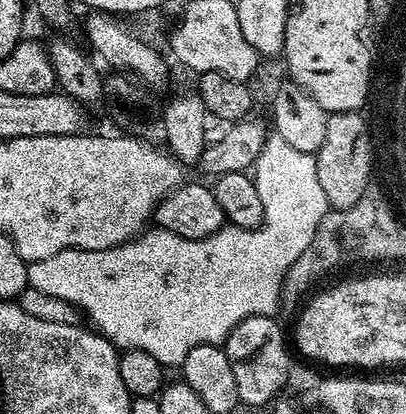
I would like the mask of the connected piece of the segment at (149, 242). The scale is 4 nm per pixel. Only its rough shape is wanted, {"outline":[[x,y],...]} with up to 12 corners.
{"outline":[[152,228],[28,263],[113,346],[179,367],[271,315],[254,229]]}

